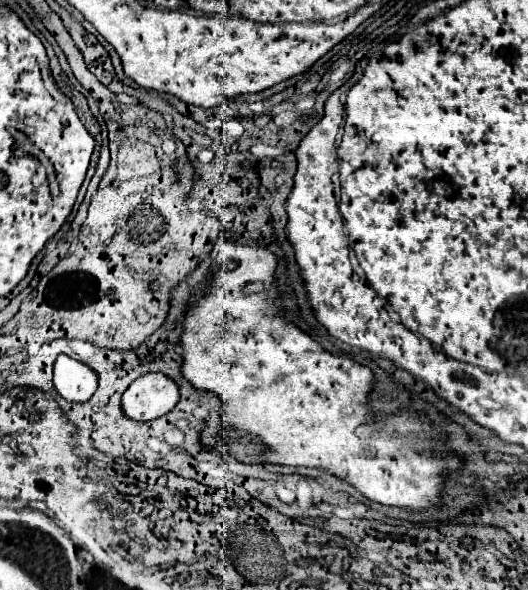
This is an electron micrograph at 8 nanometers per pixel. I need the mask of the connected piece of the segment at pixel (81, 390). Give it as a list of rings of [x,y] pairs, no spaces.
[[[58,355],[54,363],[56,393],[70,403],[86,403],[96,391],[96,373],[84,363]]]

